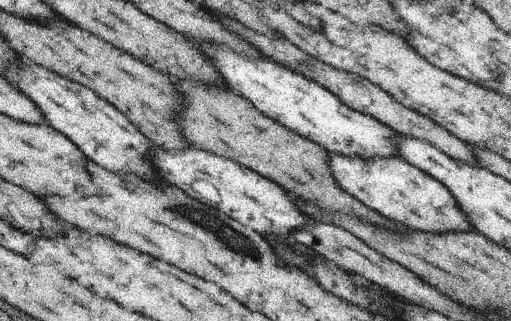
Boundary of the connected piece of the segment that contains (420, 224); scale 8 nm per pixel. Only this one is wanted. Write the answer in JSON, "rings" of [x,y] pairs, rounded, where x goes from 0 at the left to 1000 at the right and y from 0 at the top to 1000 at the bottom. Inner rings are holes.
{"rings":[[[646,474],[644,511],[661,576],[677,601],[798,713],[843,729],[930,720],[881,592],[783,486],[718,498]]]}

